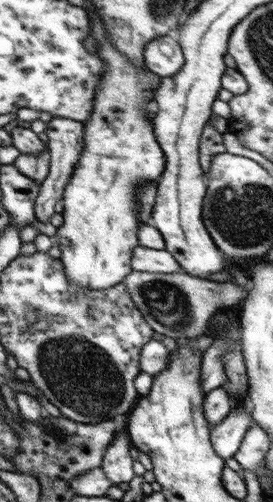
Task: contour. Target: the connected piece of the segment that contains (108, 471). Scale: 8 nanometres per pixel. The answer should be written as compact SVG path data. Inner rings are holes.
M126 429L119 431L104 454L101 468L114 485L129 483L135 476L132 470L133 457L130 455L131 439Z

